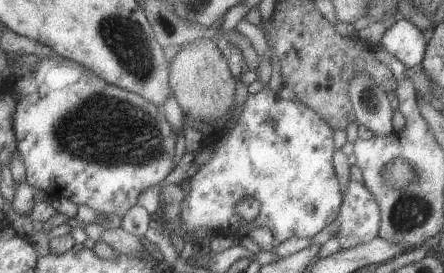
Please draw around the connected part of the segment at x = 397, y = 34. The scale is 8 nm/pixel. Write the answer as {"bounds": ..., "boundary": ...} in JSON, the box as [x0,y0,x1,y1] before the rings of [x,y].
{"bounds":[379,18,427,68],"boundary":[[[402,18],[382,33],[379,45],[408,68],[421,63],[427,41],[417,26]]]}

